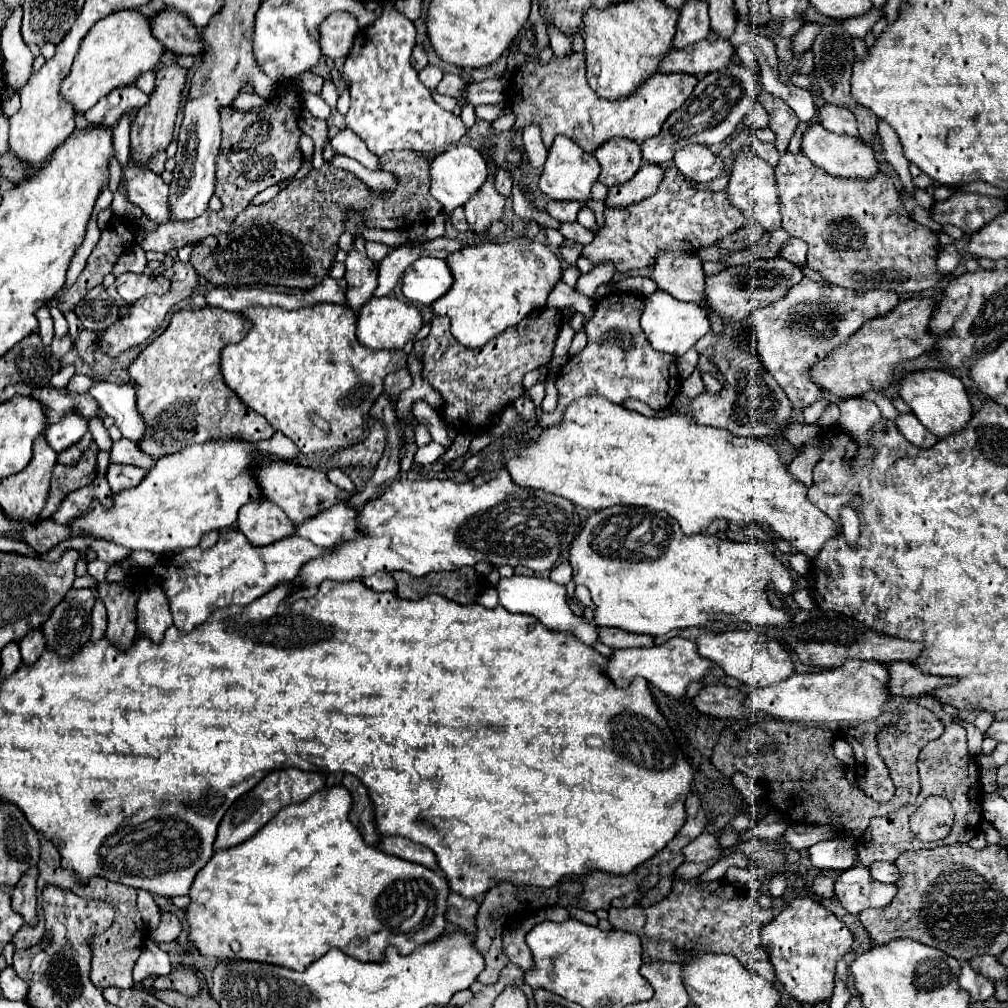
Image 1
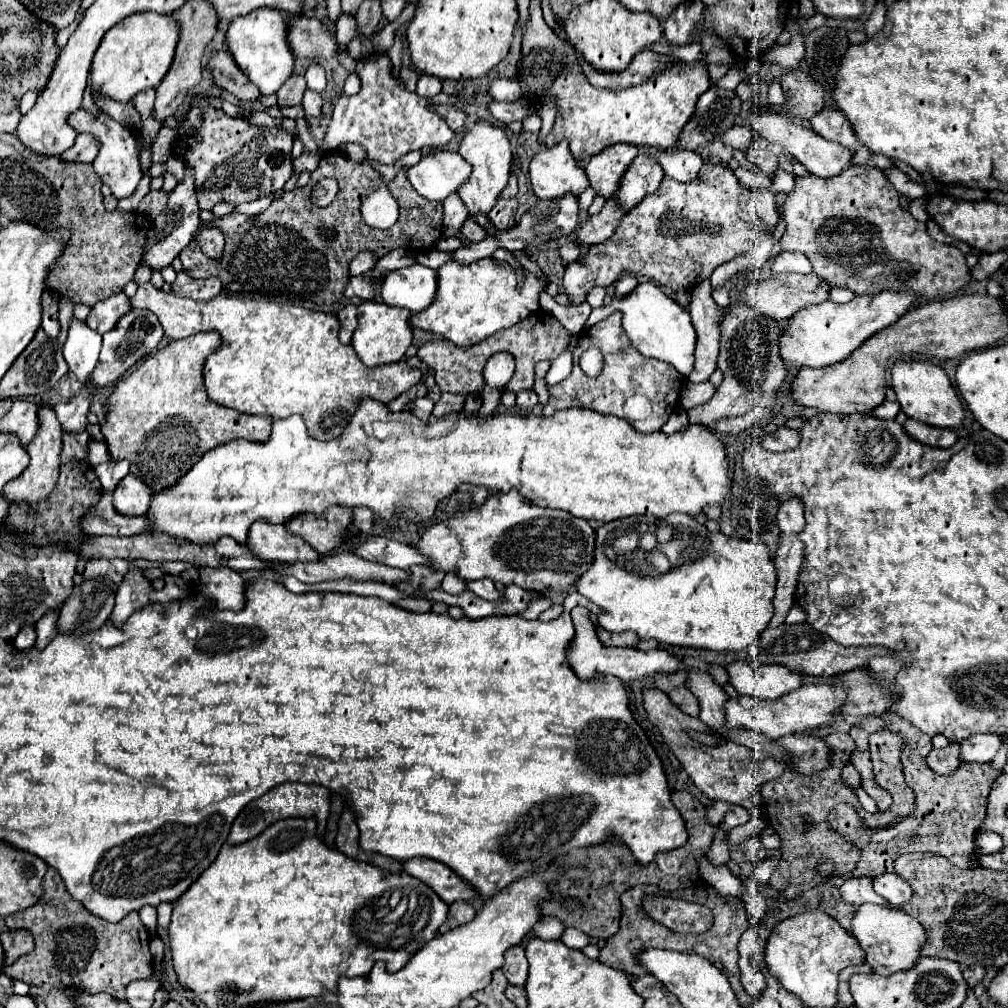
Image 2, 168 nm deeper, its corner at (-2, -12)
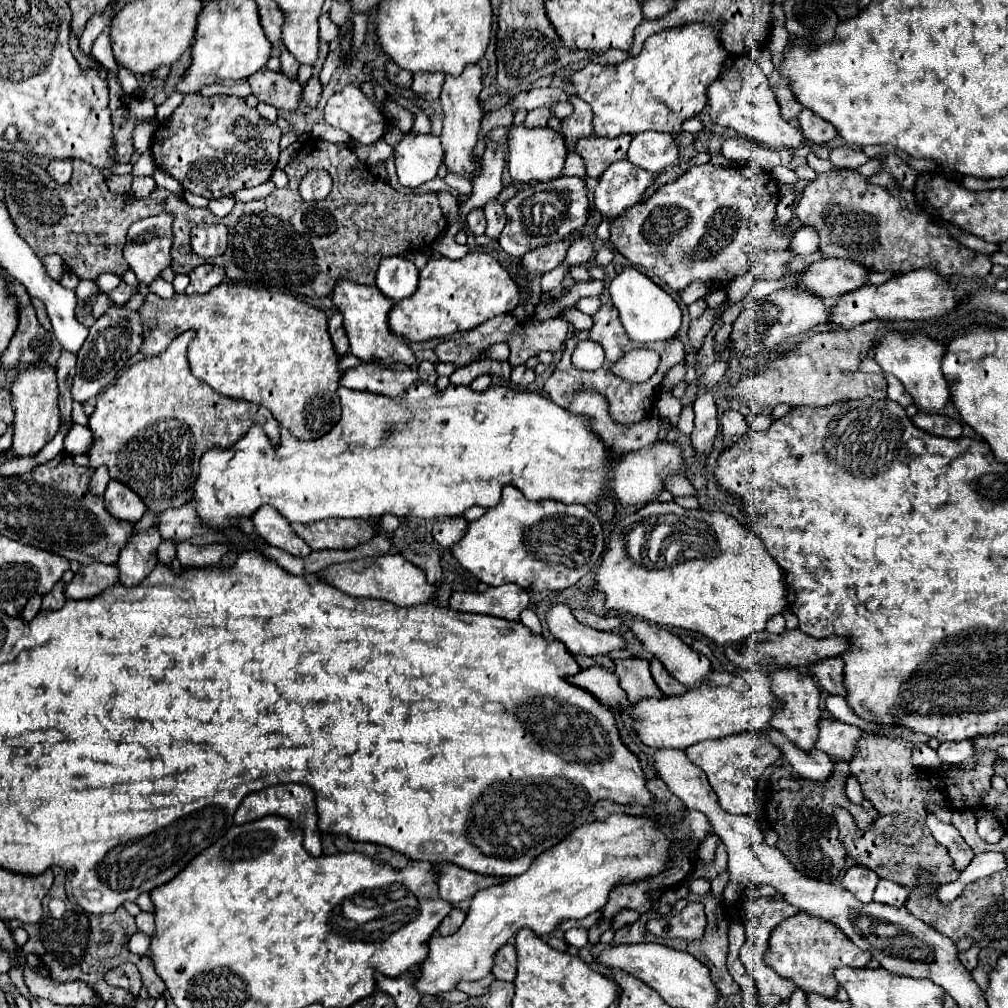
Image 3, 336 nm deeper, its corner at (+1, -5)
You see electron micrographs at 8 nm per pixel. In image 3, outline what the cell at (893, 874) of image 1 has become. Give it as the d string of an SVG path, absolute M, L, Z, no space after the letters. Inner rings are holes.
M880 879L876 885L876 891L874 891L874 901L902 907L904 901L908 899L908 895L910 895L910 891L904 885L898 885L890 879Z

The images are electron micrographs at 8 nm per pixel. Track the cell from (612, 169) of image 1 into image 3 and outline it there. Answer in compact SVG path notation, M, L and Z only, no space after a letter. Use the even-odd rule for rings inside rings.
M620 135L614 139L608 137L586 137L576 145L578 155L584 159L586 173L592 179L600 179L600 175L606 171L606 167L618 159L626 157L626 151L630 147L632 137Z

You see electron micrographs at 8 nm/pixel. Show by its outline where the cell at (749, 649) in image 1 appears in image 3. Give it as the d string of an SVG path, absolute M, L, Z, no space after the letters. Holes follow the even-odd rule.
M778 667L774 671L768 671L771 679L771 691L780 701L784 701L784 707L774 713L770 725L778 731L782 731L792 743L796 743L800 749L812 749L816 735L818 735L818 719L820 719L820 691L814 683L814 679L806 673L800 673L794 667Z

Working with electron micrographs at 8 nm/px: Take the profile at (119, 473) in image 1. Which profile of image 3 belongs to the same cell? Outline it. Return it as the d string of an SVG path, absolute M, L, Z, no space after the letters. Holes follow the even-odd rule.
M116 479L108 483L104 499L106 499L108 511L112 511L112 515L116 515L118 519L126 519L134 523L146 513L146 505L142 503L142 499L132 489L128 489L124 483Z

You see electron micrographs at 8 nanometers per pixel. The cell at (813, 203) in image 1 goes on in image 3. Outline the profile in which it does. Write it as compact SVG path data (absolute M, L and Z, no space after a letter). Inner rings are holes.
M852 169L828 171L810 181L794 203L794 215L802 227L812 227L818 233L818 251L824 259L844 257L872 273L904 275L928 267L942 279L954 275L974 279L986 277L992 267L988 255L978 255L960 245L944 227L932 223L928 213L906 209L886 187L870 183L864 175Z

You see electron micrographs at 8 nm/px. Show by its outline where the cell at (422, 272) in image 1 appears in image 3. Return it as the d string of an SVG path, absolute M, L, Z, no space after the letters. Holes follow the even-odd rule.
M396 255L380 261L376 271L376 287L388 299L402 301L418 289L418 277L420 277L418 267L410 259Z

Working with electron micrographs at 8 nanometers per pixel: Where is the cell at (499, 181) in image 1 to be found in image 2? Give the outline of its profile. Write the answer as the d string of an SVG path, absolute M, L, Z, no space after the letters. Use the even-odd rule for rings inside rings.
M501 198L487 216L497 230L511 230L515 226L515 212L517 212L517 198L509 198L509 200Z

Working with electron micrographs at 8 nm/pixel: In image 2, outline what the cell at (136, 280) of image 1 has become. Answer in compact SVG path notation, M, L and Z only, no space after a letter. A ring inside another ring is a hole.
M149 282L141 284L137 294L131 298L133 308L147 308L157 314L167 340L187 338L197 332L215 330L221 336L221 346L217 352L209 354L203 368L205 390L211 400L227 408L235 408L245 414L259 414L271 418L287 418L299 414L309 434L315 440L333 440L347 426L347 418L357 410L361 398L375 398L379 402L391 402L399 394L407 392L419 384L421 370L411 368L405 362L395 362L391 366L367 368L359 362L355 350L339 342L339 320L333 314L313 312L294 302L269 302L269 300L247 300L231 298L219 294L207 302L197 302L191 298L181 298L153 288Z

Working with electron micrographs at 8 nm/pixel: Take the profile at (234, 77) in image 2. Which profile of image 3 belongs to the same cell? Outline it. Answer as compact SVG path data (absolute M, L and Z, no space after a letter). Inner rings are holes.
M258 71L256 75L248 77L246 83L252 89L252 95L268 105L274 105L278 109L296 109L300 103L300 83L288 79L282 73L274 71Z

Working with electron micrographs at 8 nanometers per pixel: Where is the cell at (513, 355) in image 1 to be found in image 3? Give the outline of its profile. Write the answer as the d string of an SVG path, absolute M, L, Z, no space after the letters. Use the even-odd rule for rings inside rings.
M500 315L496 319L490 319L488 323L482 323L480 327L474 327L472 331L466 331L464 335L456 339L442 341L434 347L434 353L438 361L442 363L452 363L456 369L462 369L474 361L480 359L480 355L494 345L496 341L506 341L510 345L510 367L514 369L516 365L524 365L530 357L538 355L540 351L558 351L568 335L568 323L562 319L548 319L548 321L518 321L512 315Z

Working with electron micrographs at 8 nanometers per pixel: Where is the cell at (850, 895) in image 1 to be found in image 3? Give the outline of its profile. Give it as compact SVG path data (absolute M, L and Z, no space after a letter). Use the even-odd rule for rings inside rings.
M854 865L850 867L842 877L840 877L840 885L844 889L848 889L850 893L854 893L856 899L868 903L872 901L872 893L874 893L874 887L878 883L878 875L868 869L868 867L860 867L860 865Z

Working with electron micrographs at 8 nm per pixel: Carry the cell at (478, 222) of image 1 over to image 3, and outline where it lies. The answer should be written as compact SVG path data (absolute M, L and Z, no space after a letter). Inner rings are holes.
M472 65L472 67L466 67L462 71L460 77L452 77L452 75L446 75L446 81L444 81L444 87L442 87L442 93L440 93L440 101L442 101L442 109L444 109L444 129L442 129L442 147L446 151L446 169L454 175L462 175L466 179L476 179L482 171L482 165L480 161L474 157L474 147L478 143L478 135L480 135L480 123L484 119L484 111L480 107L480 101L478 101L478 95L482 91L482 73L480 73L480 67L478 65Z

